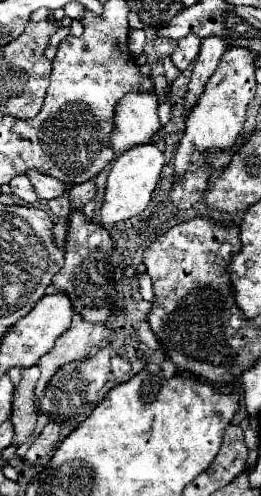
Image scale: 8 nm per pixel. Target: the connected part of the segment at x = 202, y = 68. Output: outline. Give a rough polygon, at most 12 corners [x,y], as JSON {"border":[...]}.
{"border":[[221,37],[201,41],[183,105],[197,105],[205,81],[215,73],[227,43]]}

